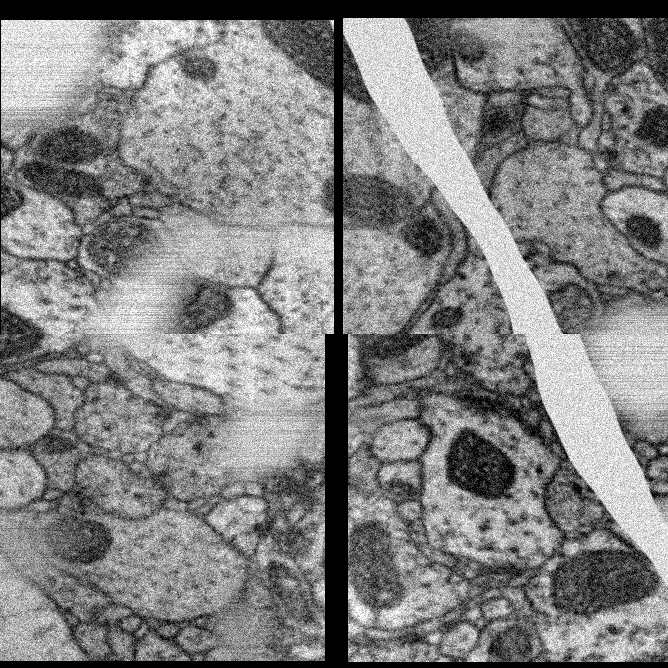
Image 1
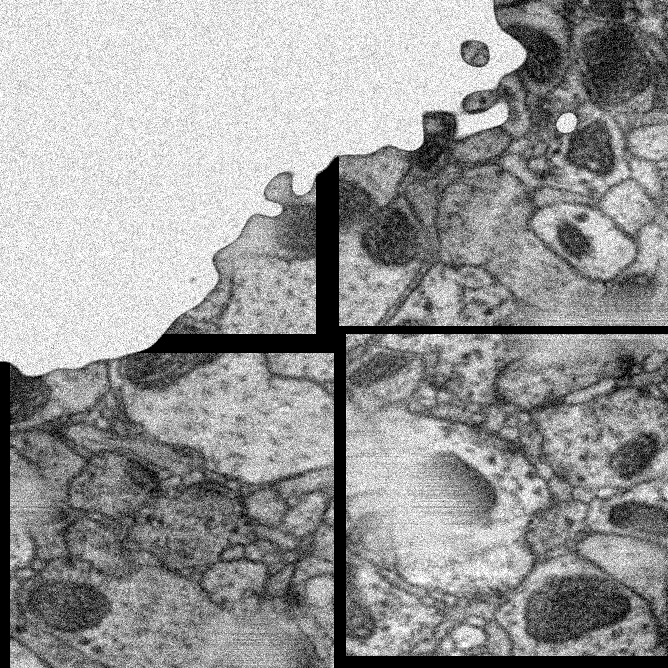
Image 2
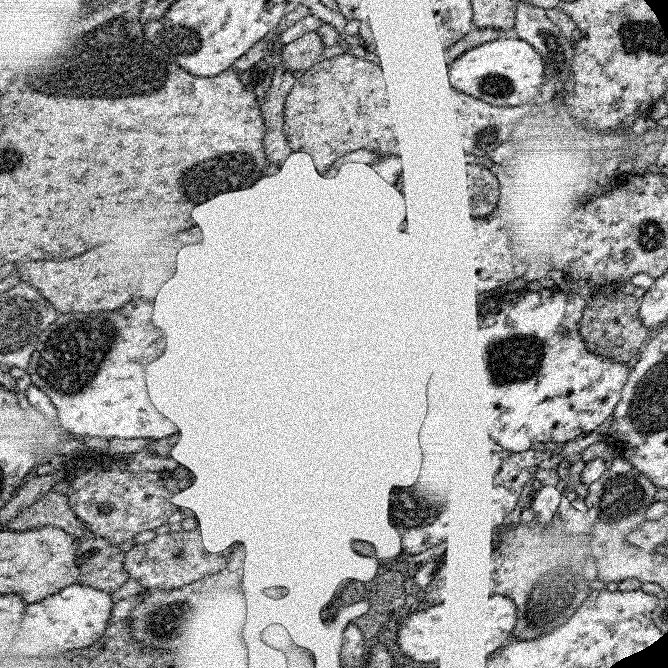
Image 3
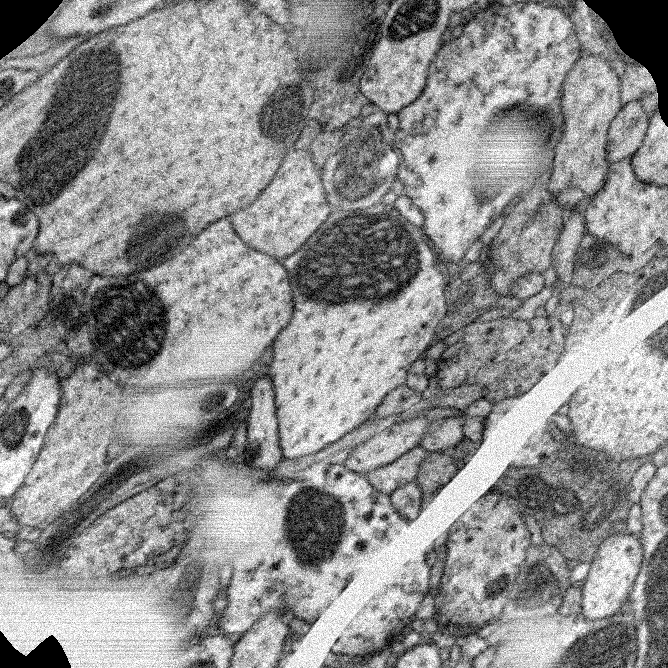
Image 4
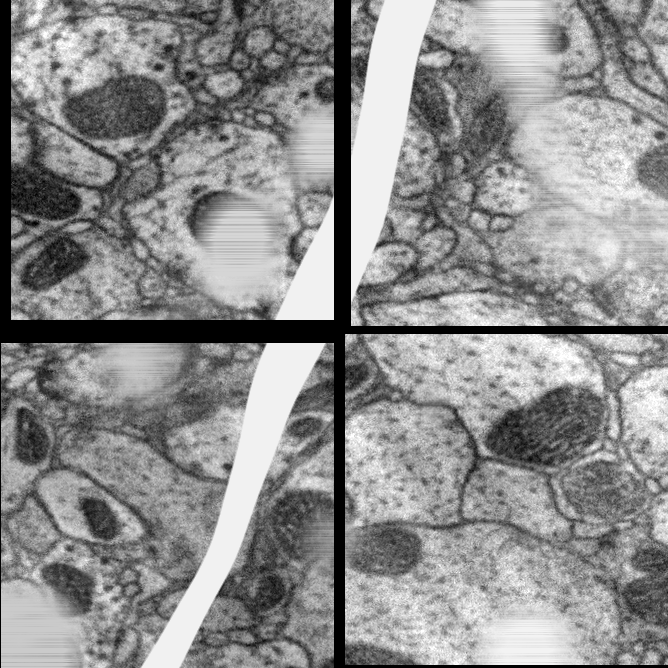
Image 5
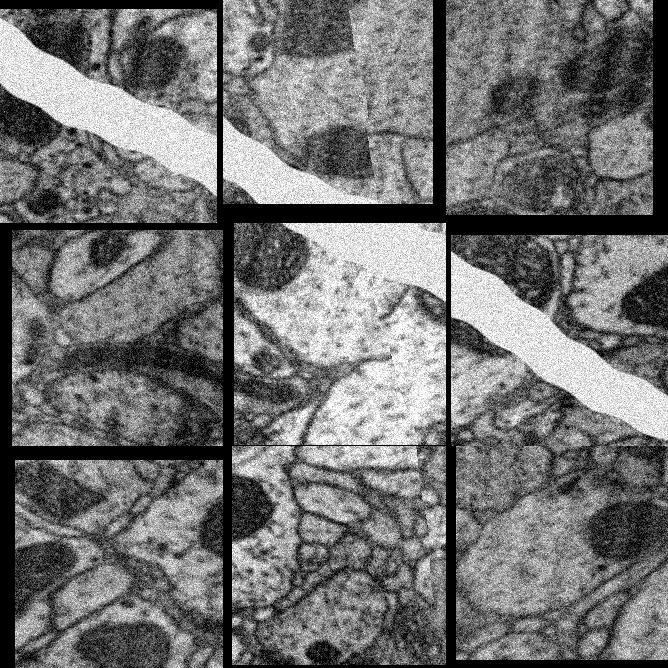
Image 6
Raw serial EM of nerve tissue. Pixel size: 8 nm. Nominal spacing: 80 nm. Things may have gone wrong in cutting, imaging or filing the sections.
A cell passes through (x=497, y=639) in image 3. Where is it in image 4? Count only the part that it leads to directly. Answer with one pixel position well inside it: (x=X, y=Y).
(x=618, y=559)

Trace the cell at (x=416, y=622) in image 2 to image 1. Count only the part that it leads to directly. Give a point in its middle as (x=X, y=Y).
(x=386, y=583)

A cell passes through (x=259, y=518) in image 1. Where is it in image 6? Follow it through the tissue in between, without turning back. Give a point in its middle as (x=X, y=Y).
(x=435, y=534)

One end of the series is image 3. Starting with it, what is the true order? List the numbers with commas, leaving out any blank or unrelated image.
3, 1, 2, 5, 6, 4

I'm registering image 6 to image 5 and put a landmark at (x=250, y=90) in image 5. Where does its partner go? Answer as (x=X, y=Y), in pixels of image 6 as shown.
(x=245, y=641)

